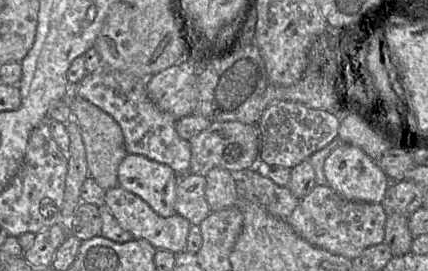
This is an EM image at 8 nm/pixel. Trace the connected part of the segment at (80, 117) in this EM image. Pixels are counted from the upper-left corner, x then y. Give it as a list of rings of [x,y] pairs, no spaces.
[[[70,85],[65,97],[62,99],[71,111],[71,117],[79,125],[89,169],[89,176],[107,191],[118,185],[118,167],[127,155],[124,137],[119,124],[107,113],[94,104],[81,98],[75,91],[76,85]]]

